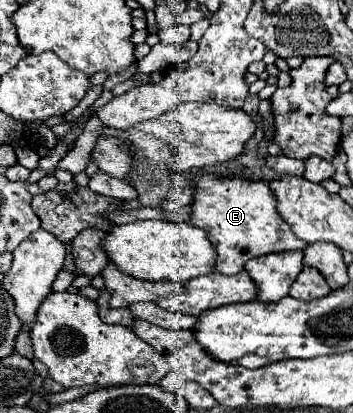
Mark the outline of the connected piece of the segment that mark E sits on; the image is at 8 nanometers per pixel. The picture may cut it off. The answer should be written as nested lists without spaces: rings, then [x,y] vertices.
[[[202,172],[194,178],[194,202],[190,224],[204,230],[218,252],[214,272],[238,274],[244,262],[254,256],[284,250],[304,250],[306,244],[292,234],[292,230],[274,212],[274,196],[266,182],[252,182],[242,176],[220,176]]]

